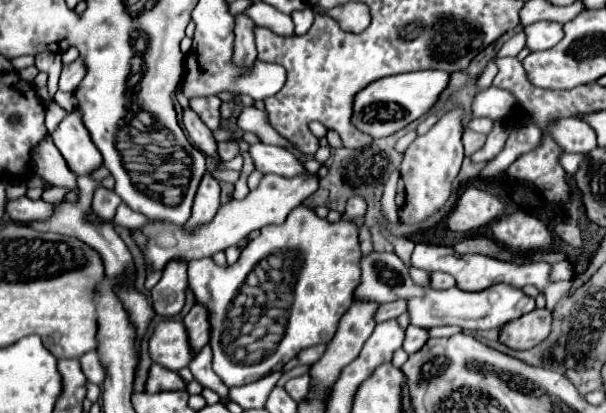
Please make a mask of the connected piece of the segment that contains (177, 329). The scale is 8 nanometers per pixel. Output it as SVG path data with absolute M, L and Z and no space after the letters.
M161 321L149 339L149 353L153 363L159 363L171 371L189 367L197 355L189 345L189 333L181 321Z

